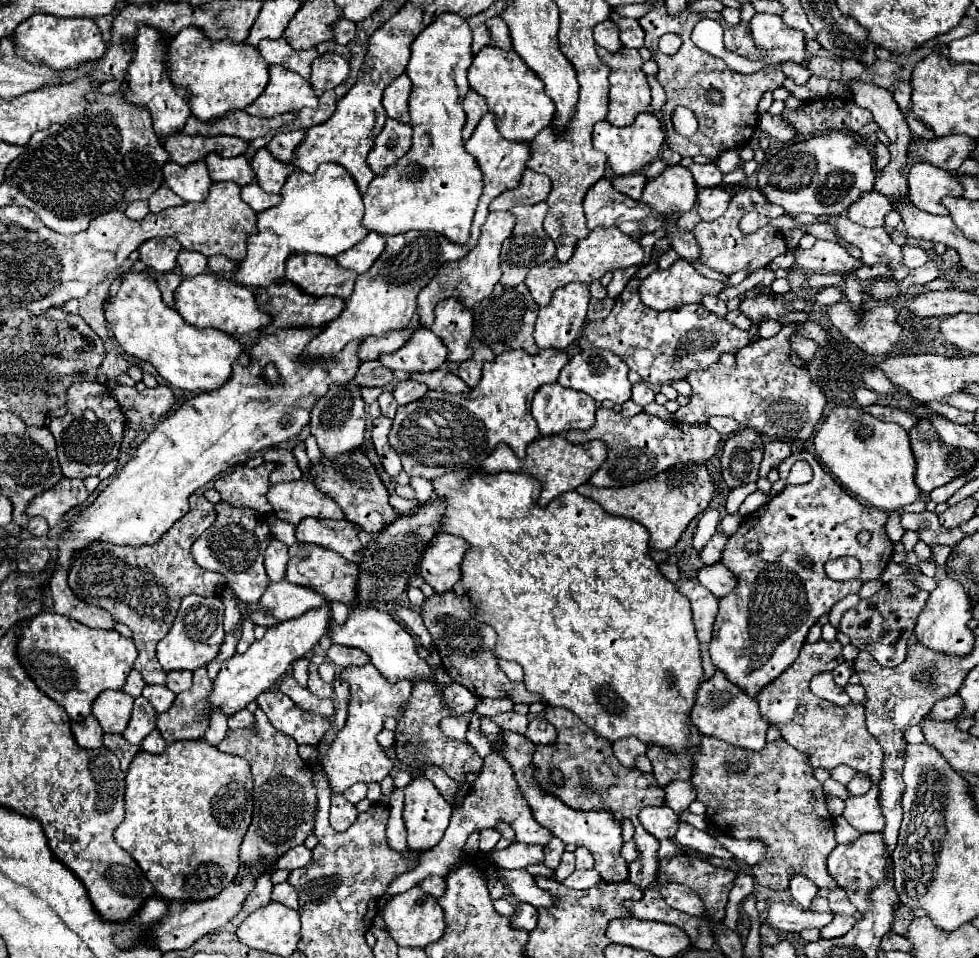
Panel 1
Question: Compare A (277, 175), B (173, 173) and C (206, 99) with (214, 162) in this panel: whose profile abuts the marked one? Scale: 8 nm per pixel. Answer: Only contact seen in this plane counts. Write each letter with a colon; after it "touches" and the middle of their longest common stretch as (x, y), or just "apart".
A: touches (253, 169)
B: touches (208, 171)
C: apart

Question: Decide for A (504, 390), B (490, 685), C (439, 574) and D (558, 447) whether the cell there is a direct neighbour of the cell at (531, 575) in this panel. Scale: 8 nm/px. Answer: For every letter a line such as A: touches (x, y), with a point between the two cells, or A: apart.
A: touches (456, 472)
B: touches (483, 623)
C: touches (464, 553)
D: touches (535, 477)

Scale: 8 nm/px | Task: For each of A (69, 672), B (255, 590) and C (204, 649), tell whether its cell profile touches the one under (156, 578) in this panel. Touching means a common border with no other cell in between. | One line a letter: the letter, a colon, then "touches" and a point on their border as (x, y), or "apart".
A: touches (136, 650)
B: touches (193, 554)
C: touches (172, 625)

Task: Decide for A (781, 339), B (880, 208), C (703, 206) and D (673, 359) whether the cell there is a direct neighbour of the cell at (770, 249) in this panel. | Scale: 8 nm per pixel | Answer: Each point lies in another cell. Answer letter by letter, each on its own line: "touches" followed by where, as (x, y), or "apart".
A: apart
B: apart
C: touches (720, 215)
D: apart

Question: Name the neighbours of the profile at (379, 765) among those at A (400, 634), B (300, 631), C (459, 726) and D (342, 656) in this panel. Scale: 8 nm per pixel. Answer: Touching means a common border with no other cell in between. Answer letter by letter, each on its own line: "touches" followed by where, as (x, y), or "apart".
A: touches (386, 677)
B: apart
C: apart
D: touches (355, 665)

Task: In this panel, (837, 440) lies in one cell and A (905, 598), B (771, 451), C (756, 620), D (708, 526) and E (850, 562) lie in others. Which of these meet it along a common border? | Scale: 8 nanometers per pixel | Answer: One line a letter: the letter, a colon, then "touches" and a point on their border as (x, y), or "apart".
A: apart
B: apart
C: touches (855, 495)
D: apart
E: apart

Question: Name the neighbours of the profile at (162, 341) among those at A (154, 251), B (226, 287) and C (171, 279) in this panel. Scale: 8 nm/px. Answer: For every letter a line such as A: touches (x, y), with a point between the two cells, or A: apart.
A: touches (149, 271)
B: touches (199, 328)
C: touches (161, 294)

